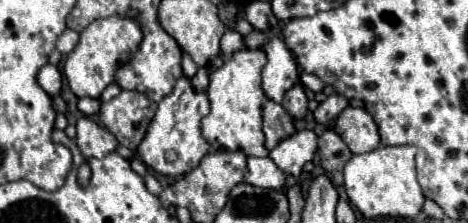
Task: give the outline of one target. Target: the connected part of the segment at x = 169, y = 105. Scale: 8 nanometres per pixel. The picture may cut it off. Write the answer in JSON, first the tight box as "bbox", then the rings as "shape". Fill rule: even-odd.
{"bbox":[137,76,211,176],"shape":[[[181,76],[175,84],[173,94],[165,96],[155,112],[153,122],[149,124],[147,136],[143,138],[137,154],[139,158],[151,166],[155,172],[159,174],[169,174],[169,176],[183,176],[187,172],[191,172],[193,168],[199,166],[201,158],[205,154],[211,152],[211,144],[203,138],[201,134],[201,118],[209,114],[209,100],[205,92],[197,92],[191,84],[191,78]],[[167,150],[175,150],[177,152],[177,160],[175,162],[167,162],[165,152]]]}

